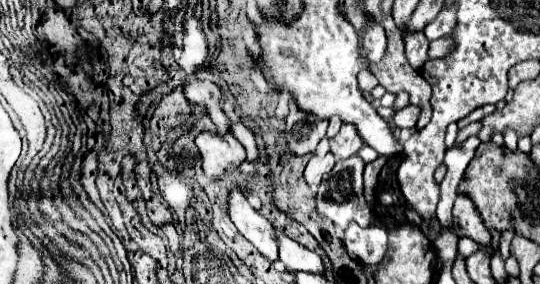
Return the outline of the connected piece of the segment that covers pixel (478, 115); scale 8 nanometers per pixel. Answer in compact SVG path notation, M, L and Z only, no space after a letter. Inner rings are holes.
M484 105L484 107L480 107L480 109L476 109L476 111L472 111L470 115L466 115L464 119L460 119L458 123L462 125L462 127L466 127L468 123L474 123L474 121L478 121L478 119L482 119L484 115L488 115L488 111L494 111L496 109L496 105Z

